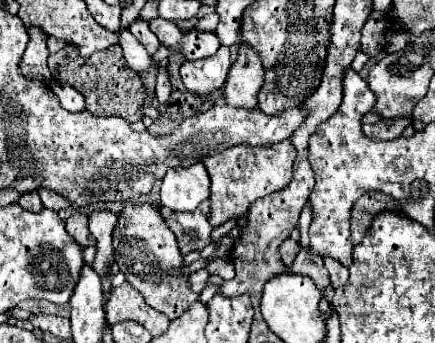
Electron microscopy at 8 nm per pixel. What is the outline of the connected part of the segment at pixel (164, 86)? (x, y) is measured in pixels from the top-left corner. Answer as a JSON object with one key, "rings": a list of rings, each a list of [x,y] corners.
{"rings":[[[160,70],[156,76],[156,98],[160,104],[166,104],[170,96],[170,82],[168,82],[168,74],[166,70]]]}

